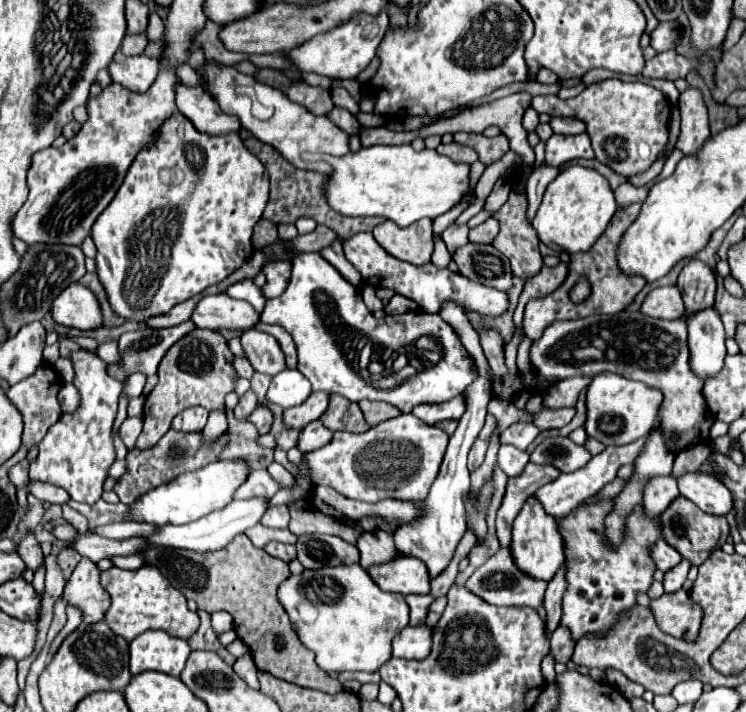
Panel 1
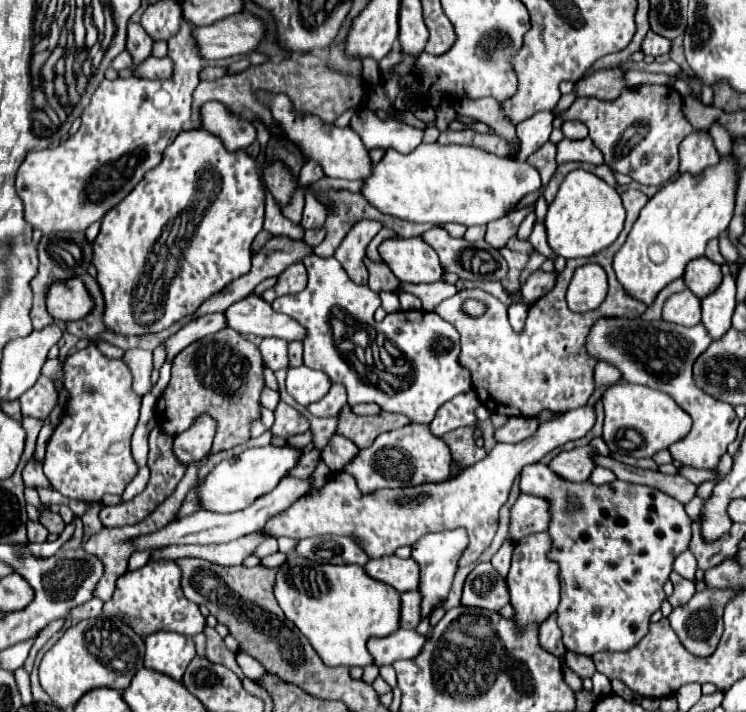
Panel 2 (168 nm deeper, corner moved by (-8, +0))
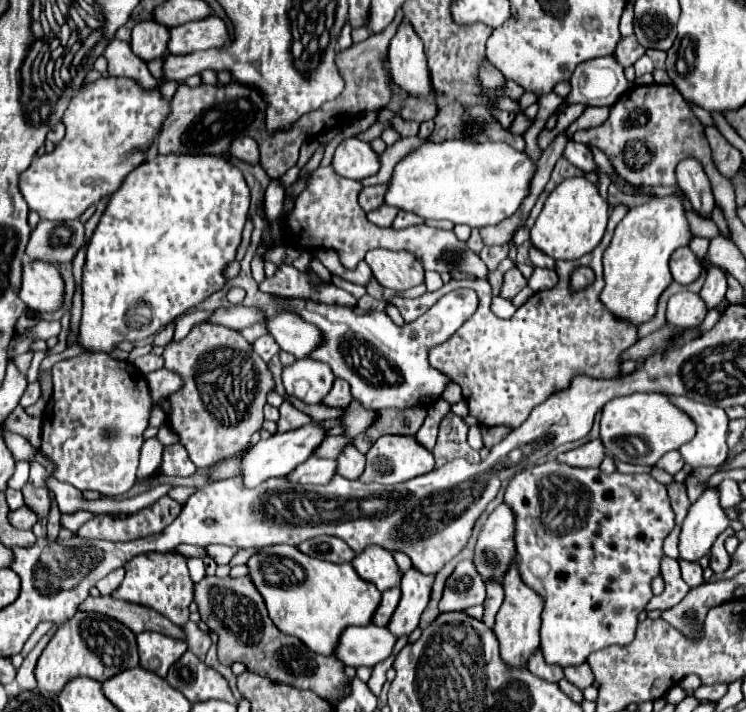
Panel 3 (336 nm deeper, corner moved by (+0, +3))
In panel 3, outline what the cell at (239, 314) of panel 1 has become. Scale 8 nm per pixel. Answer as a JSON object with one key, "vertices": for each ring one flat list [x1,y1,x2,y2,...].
{"vertices":[[296,314,266,318,266,326,278,346,296,358,308,358,322,344,322,332]]}

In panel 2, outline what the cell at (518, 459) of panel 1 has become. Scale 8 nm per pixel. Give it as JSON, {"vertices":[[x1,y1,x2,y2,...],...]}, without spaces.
{"vertices":[[532,463,522,469,520,491,550,497,552,523,548,533,554,537,554,549,550,551,550,557,560,563,562,599,556,611,566,649,584,655,632,649,632,645,648,633,650,615,658,611,666,599,662,585,668,581,676,553,686,551,690,545,692,521,684,511,684,505,654,487,624,483,618,479,600,487,588,485,588,481,562,481,544,463]]}

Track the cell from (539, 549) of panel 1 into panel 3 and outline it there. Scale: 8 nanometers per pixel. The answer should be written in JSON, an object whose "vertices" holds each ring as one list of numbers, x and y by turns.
{"vertices":[[514,564,506,572,506,578,502,582,504,586,504,604,500,606,496,614,496,626,494,634,500,642,500,658,508,668,524,668,528,664,528,658,538,650,540,646,540,612,542,612,542,598,534,594,524,582,518,578,518,570,514,570]]}

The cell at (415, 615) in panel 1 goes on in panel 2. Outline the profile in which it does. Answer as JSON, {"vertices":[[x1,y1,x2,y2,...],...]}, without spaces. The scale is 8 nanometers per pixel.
{"vertices":[[418,591,402,593,402,629,416,629,422,615,420,615,422,595]]}

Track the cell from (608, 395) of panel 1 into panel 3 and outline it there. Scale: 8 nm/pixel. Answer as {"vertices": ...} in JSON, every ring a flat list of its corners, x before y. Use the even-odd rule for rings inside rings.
{"vertices":[[638,392,632,396,620,396,604,406,600,420,600,438,608,454,620,462,656,466,656,462,672,450,678,450,682,444,690,442,696,434,694,420,688,414,678,410,664,394,658,392],[624,444,632,444,634,452,624,452]]}

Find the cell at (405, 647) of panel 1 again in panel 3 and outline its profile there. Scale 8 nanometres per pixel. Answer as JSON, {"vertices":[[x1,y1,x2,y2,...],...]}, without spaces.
{"vertices":[[374,624,350,626,340,634,334,656,344,666,372,668,374,664,386,660,392,654,394,644,396,644,396,638,386,628,380,628]]}

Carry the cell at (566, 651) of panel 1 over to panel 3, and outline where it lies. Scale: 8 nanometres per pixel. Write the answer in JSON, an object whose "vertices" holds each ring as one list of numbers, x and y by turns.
{"vertices":[[588,664,570,666,570,670,564,670,564,674,566,674,566,680,572,682,580,690,592,686,592,682,594,682,594,674,592,674,592,670,590,670]]}

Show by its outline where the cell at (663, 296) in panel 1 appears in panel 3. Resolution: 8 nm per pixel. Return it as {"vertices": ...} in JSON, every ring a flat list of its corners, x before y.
{"vertices":[[684,290,670,298,666,318,668,318,668,322,674,322,676,326,694,328,694,326,702,324,706,314,708,314,708,308,706,308,704,300,698,294]]}

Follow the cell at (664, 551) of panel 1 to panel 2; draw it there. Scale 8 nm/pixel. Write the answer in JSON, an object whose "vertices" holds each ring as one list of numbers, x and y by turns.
{"vertices":[[684,551,684,553,680,553,680,555,676,555,676,559,674,559,674,571,676,573,680,573,682,577,686,577,686,579,692,579,694,581,694,573,696,573,696,557,690,553,690,551]]}

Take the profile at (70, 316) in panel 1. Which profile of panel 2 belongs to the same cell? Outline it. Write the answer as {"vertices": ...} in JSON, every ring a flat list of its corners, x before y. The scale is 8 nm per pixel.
{"vertices":[[74,277,70,281,62,281,62,285,50,287,46,307,58,321,78,321,94,311,94,299,82,279]]}

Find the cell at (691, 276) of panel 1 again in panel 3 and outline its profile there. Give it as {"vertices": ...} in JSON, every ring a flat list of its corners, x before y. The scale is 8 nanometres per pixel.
{"vertices":[[684,246,684,248,678,248,678,250,670,256,670,272,672,272,674,282,688,286,688,284,692,284,692,282,700,276,700,272,702,272,700,260,692,254,690,248,686,248,686,246]]}

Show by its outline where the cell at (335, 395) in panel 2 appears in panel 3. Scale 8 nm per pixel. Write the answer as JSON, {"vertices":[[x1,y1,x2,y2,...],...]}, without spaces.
{"vertices":[[336,378,330,394,324,398,324,404,332,406,332,408,348,408,350,402,352,402,350,384,346,380,342,380,342,378]]}

